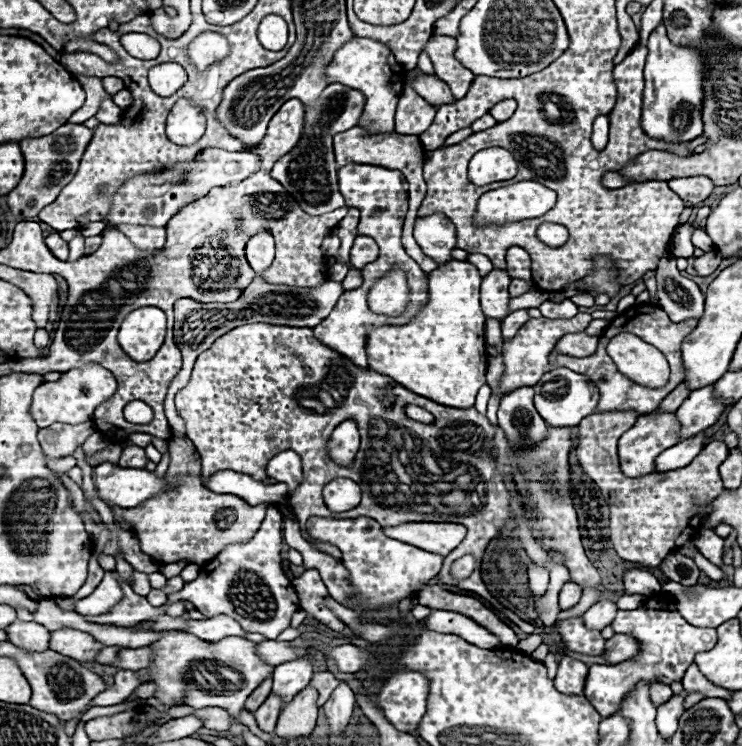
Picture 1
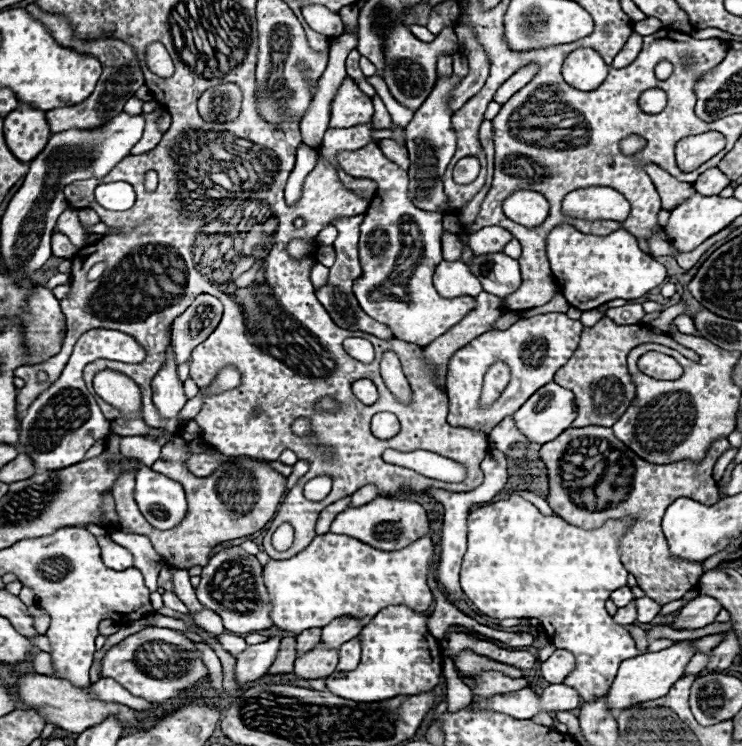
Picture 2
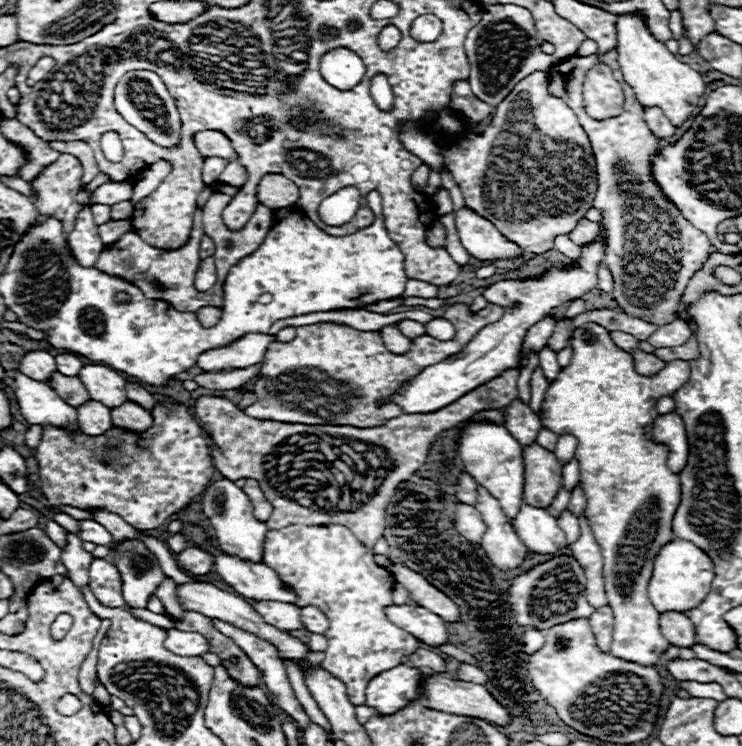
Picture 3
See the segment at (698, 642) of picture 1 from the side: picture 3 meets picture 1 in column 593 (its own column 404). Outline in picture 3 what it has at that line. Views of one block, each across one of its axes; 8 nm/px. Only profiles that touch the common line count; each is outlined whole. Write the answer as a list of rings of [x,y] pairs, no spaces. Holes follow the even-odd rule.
[[[400,664],[394,670],[386,670],[374,676],[366,688],[366,706],[380,714],[392,714],[418,696],[420,668],[408,668]]]

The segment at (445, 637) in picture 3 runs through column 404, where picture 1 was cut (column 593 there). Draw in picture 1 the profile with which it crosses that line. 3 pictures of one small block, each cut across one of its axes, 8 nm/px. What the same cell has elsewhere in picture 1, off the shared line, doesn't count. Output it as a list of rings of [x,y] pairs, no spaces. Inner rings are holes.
[[[602,600],[596,602],[590,610],[586,610],[582,614],[582,620],[586,622],[586,628],[594,628],[594,630],[604,630],[606,626],[612,624],[614,616],[616,616],[616,604],[610,600]]]

